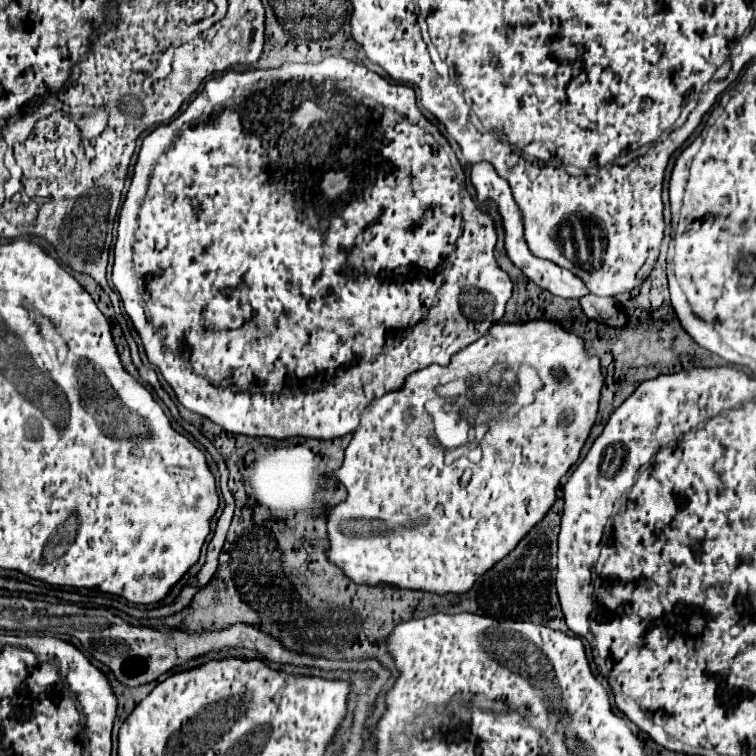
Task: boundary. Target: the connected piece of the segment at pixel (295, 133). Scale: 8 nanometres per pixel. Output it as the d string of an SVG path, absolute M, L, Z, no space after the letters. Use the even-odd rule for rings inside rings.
M325 58L319 64L285 62L273 70L253 68L215 74L205 82L203 90L195 96L195 100L191 100L185 112L181 112L169 124L157 126L149 136L145 136L133 166L129 192L119 214L113 284L121 296L125 312L141 336L149 362L161 370L177 400L187 410L209 418L233 434L267 436L275 440L293 436L341 438L359 426L359 416L373 398L399 390L405 378L421 368L431 364L447 366L455 352L479 340L493 322L501 320L505 304L513 292L513 282L497 266L493 254L495 242L497 232L493 216L467 192L461 162L439 128L431 124L417 108L411 86L391 84L367 66L345 58ZM415 140L429 144L429 148L419 152L413 150ZM325 174L343 174L343 180L351 184L337 196L327 196L321 188ZM369 182L371 186L373 182L383 184L385 190L391 190L391 196L401 198L401 216L381 214L381 210L385 210L385 202L379 202L379 194L373 194L373 188L365 190L365 184L369 186Z

